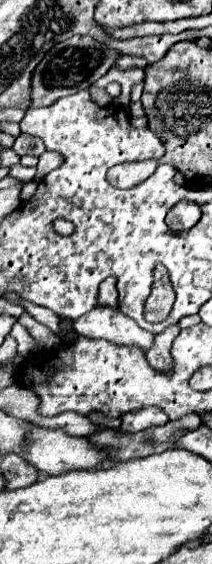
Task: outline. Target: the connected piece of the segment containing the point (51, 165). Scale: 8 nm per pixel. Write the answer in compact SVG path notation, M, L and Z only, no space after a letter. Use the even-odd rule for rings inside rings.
M45 151L41 157L39 157L39 165L37 165L37 179L43 179L45 173L57 169L61 165L63 157L59 153L53 153L53 151Z

